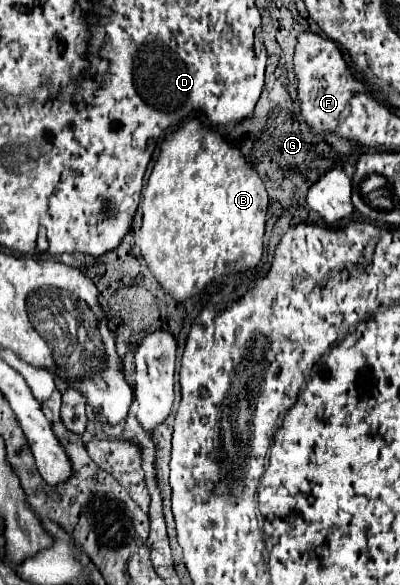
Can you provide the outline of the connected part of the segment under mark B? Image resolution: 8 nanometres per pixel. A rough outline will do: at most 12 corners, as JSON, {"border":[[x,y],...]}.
{"border":[[199,117],[141,193],[141,255],[177,301],[261,261],[269,197]]}

